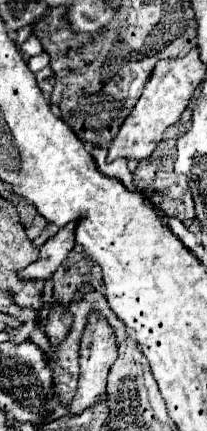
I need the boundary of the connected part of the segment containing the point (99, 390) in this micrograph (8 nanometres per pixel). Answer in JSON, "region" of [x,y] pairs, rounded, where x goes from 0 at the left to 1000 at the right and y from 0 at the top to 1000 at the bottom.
{"region":[[[444,719],[435,733],[425,733],[425,747],[415,747],[396,789],[386,789],[386,877],[377,877],[367,919],[338,937],[348,961],[386,961],[396,951],[454,942],[473,919],[493,919],[512,910],[522,858],[560,840],[560,831],[570,831],[570,807],[560,807],[551,766],[541,766],[541,756],[522,752],[522,742],[502,733],[483,733],[464,719]]]}

